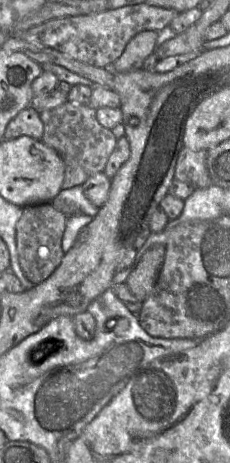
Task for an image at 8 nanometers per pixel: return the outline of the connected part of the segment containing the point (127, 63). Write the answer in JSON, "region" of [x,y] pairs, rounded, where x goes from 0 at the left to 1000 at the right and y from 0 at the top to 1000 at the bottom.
{"region":[[[683,67],[609,69],[565,86],[535,117],[474,147],[504,158],[617,149],[630,127],[674,110],[683,84]]]}

